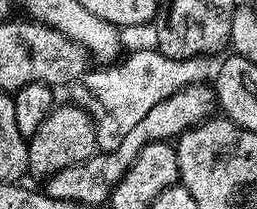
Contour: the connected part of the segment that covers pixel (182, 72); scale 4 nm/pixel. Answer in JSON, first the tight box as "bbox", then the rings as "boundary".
{"bbox":[77,49,212,151],"boundary":[[[156,49],[134,51],[124,62],[112,65],[106,75],[110,80],[102,79],[98,88],[82,87],[78,91],[77,102],[87,108],[94,120],[94,129],[98,132],[98,146],[103,151],[116,149],[120,141],[155,107],[160,105],[172,93],[184,89],[189,83],[206,81],[212,75],[212,63],[209,58],[173,59],[164,57]]]}

